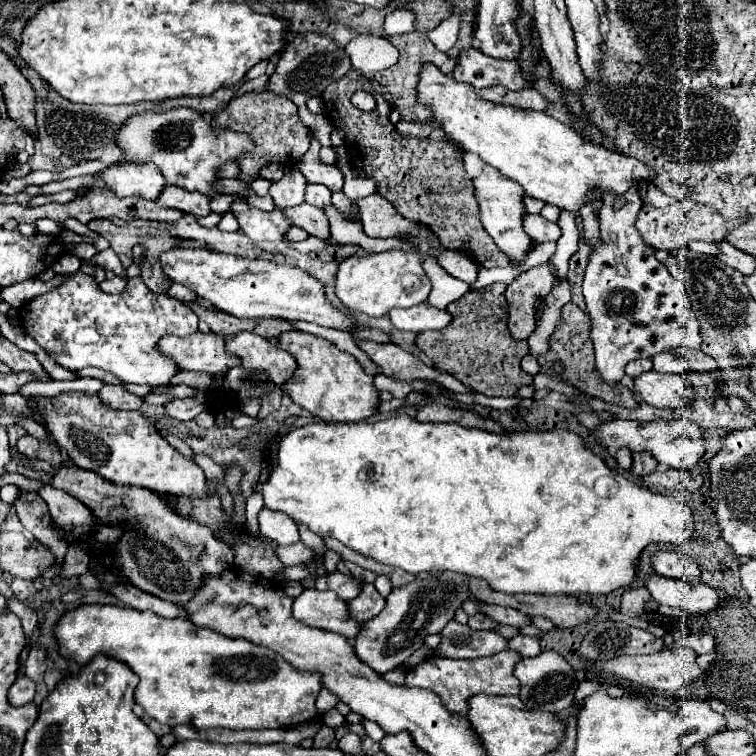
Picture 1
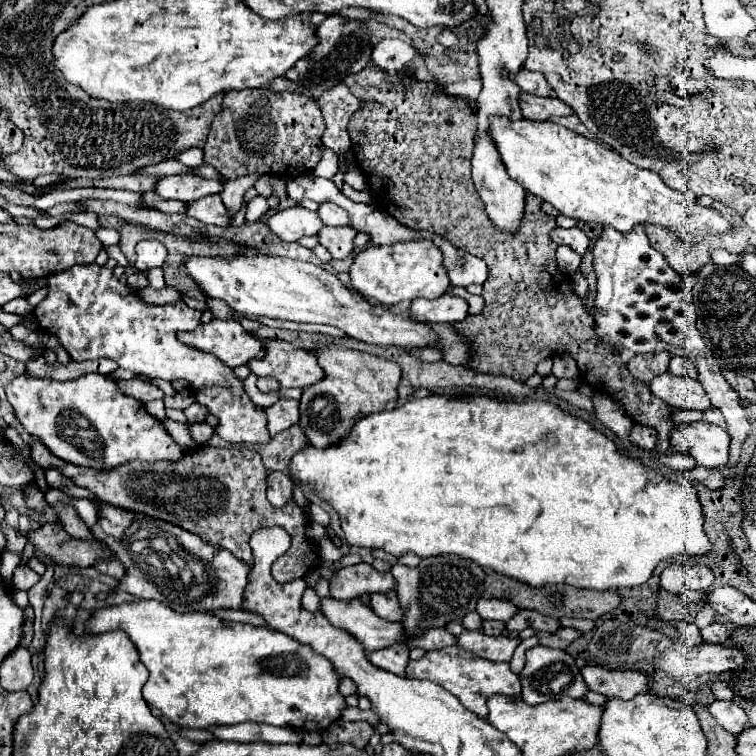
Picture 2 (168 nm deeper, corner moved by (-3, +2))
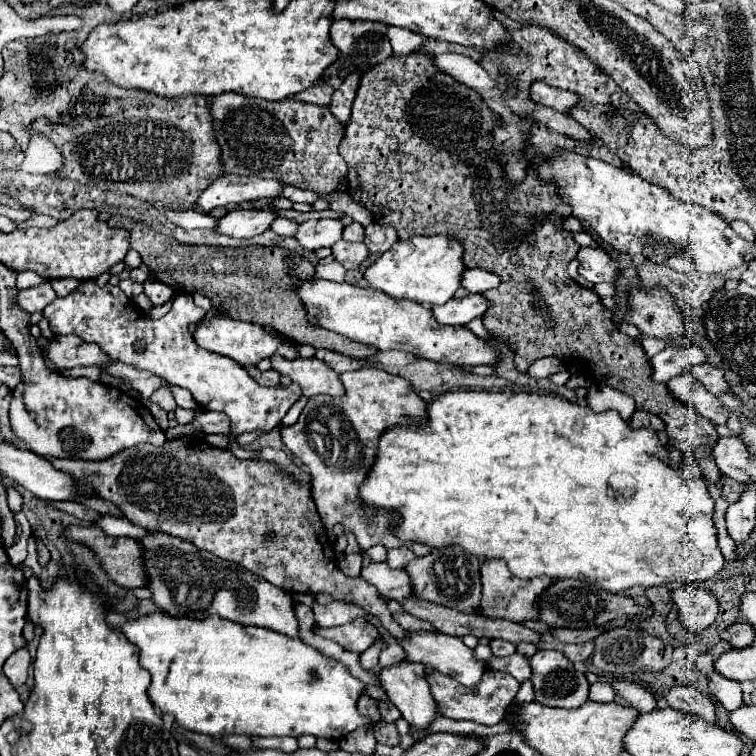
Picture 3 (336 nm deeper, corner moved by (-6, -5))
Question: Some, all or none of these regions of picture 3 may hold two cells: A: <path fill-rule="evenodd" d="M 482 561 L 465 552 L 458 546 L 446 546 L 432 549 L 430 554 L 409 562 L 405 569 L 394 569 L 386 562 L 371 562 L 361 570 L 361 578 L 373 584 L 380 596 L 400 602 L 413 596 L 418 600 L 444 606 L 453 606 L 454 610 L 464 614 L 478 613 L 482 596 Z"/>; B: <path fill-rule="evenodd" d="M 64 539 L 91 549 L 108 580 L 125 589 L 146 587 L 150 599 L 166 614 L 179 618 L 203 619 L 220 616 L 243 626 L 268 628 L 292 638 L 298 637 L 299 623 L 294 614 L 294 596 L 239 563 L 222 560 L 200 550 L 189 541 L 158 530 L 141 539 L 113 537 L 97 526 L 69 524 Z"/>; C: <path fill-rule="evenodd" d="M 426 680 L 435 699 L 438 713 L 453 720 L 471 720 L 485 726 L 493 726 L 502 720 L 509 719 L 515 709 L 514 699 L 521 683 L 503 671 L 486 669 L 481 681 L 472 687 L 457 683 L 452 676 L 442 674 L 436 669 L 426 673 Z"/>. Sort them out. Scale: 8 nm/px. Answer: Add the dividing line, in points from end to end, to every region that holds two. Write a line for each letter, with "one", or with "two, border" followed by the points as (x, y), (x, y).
A: two, border (404, 569), (410, 581), (412, 594)
B: two, border (137, 539), (136, 542), (141, 551), (146, 586)
C: one

